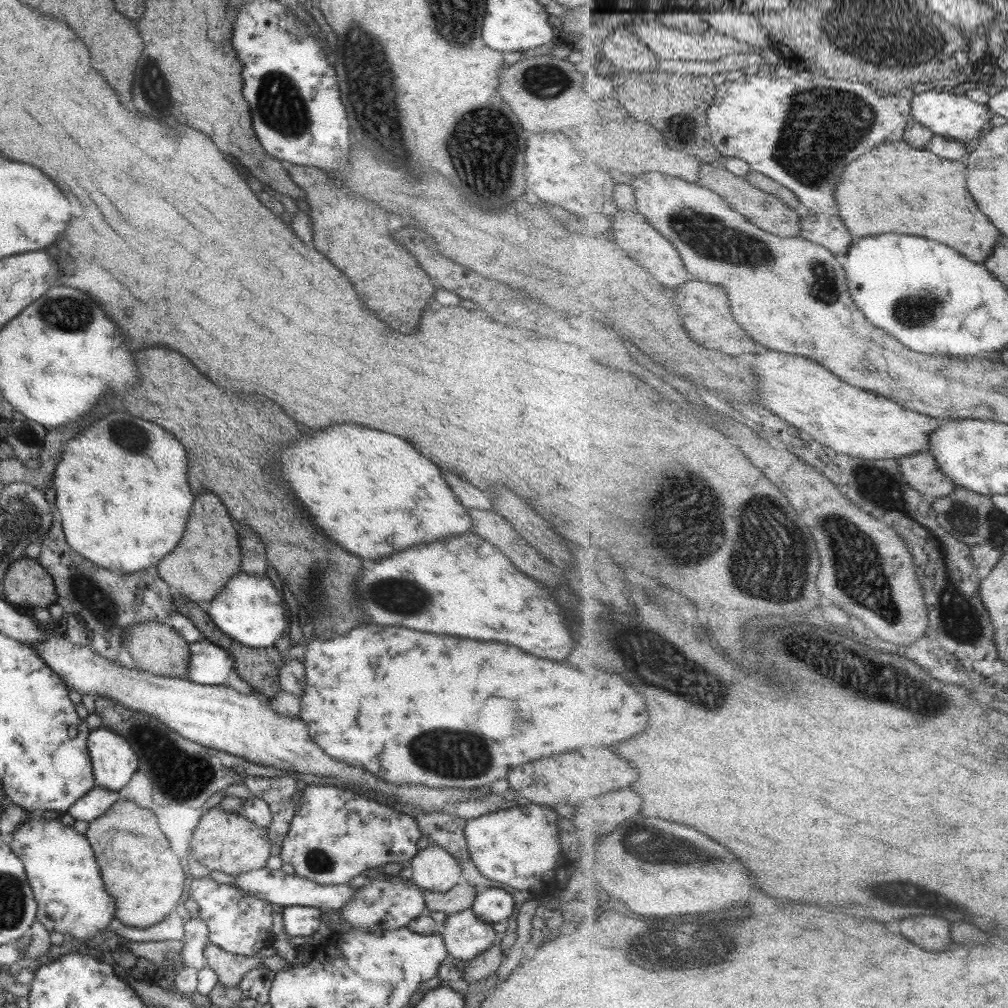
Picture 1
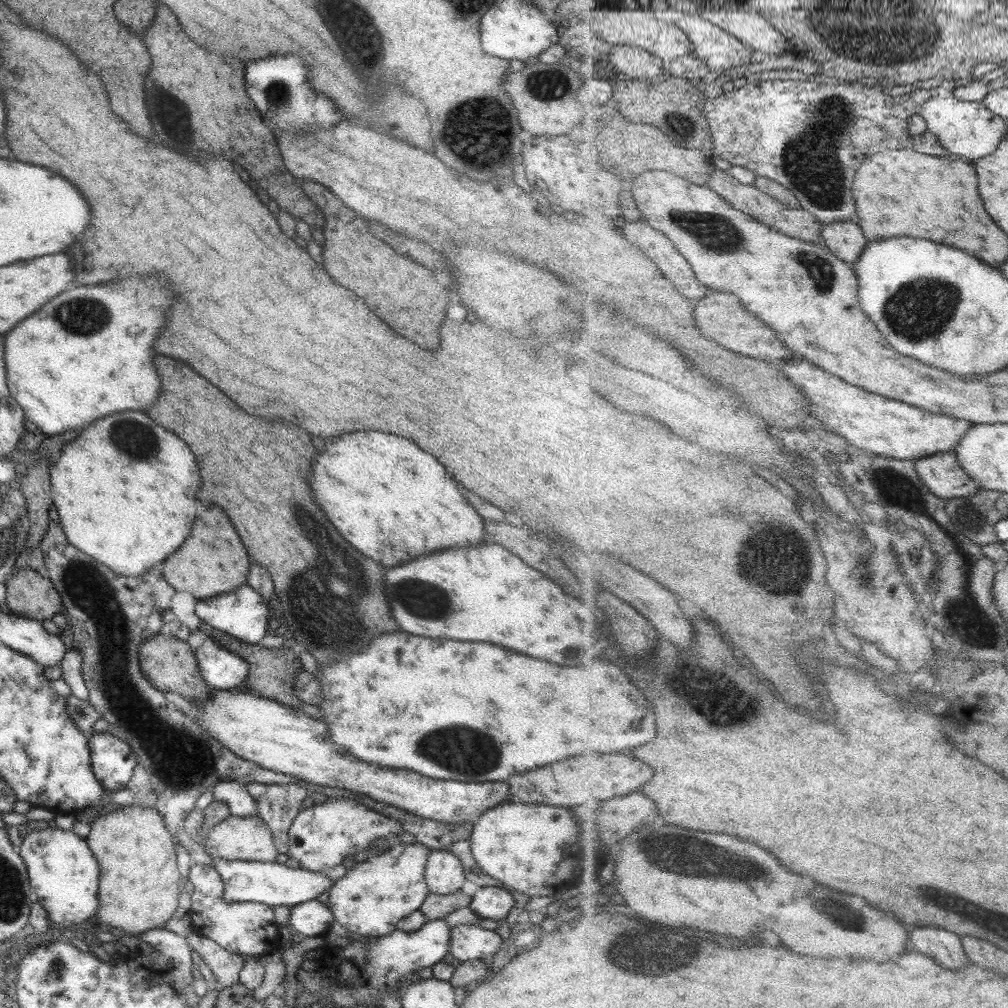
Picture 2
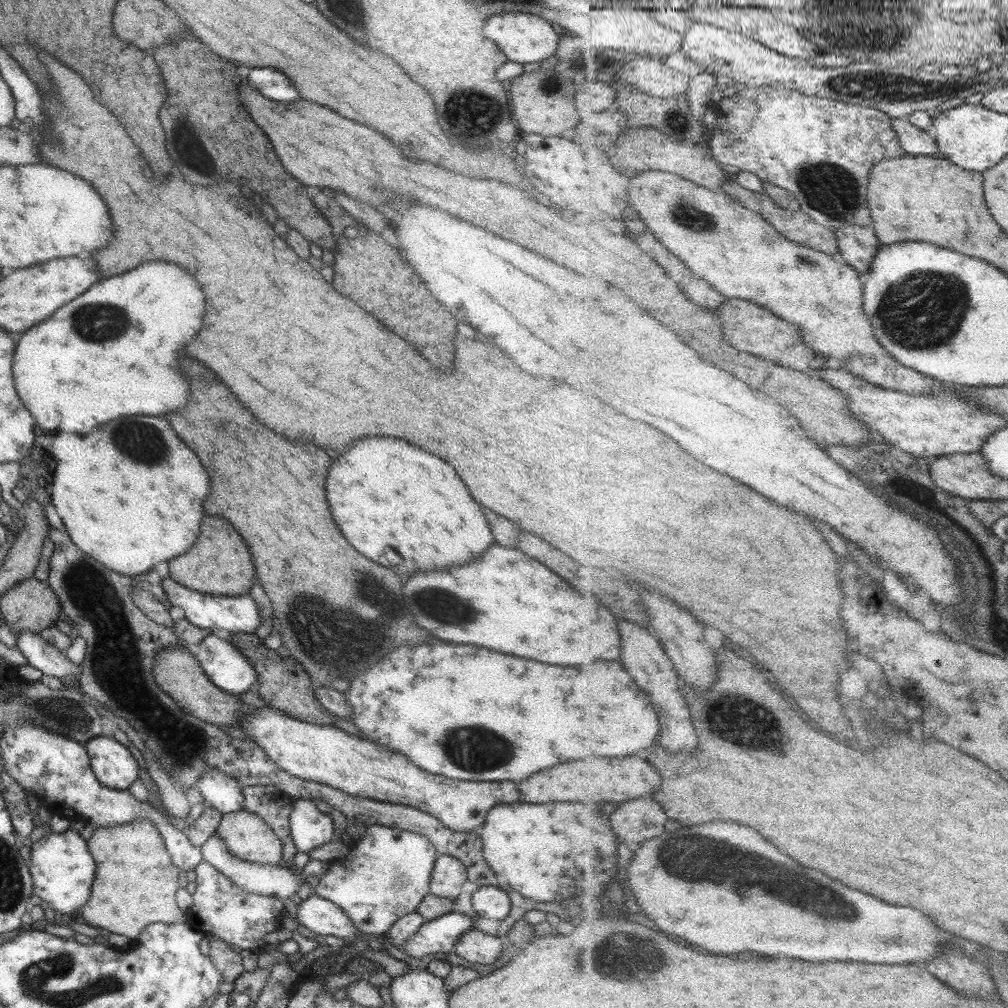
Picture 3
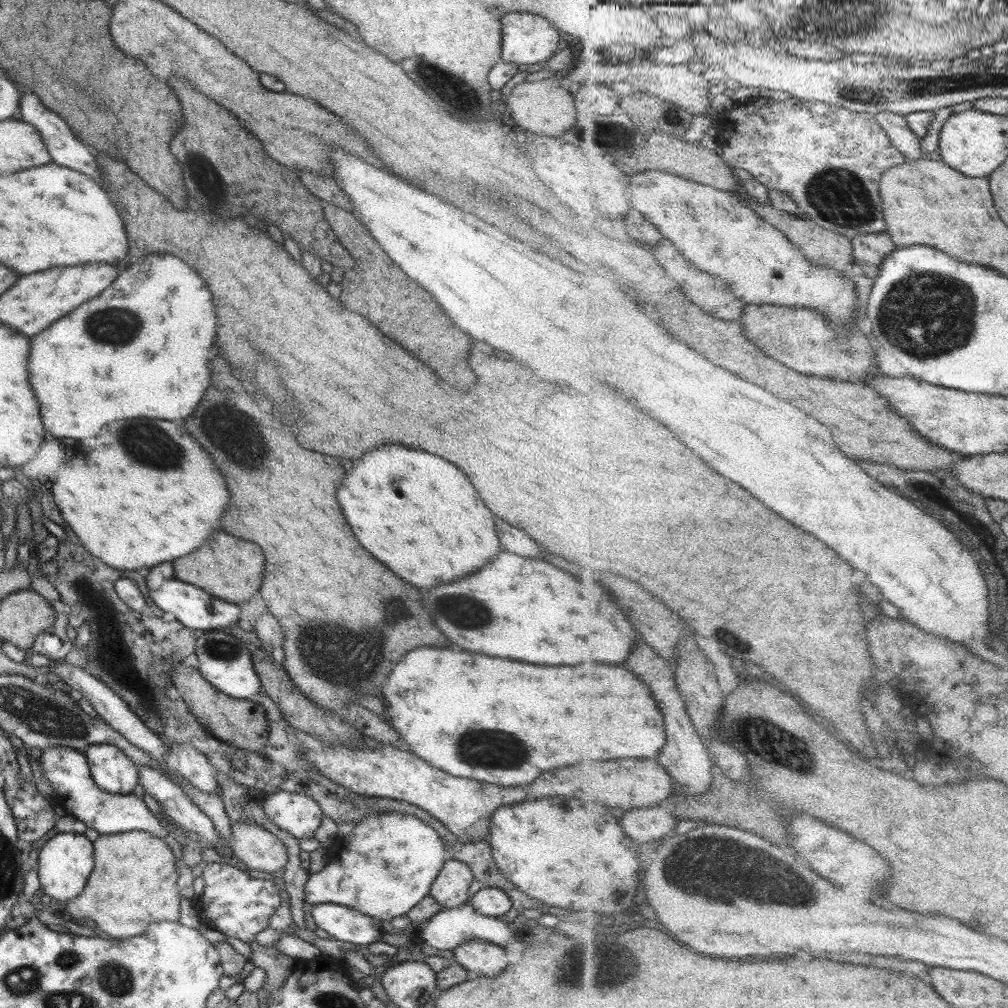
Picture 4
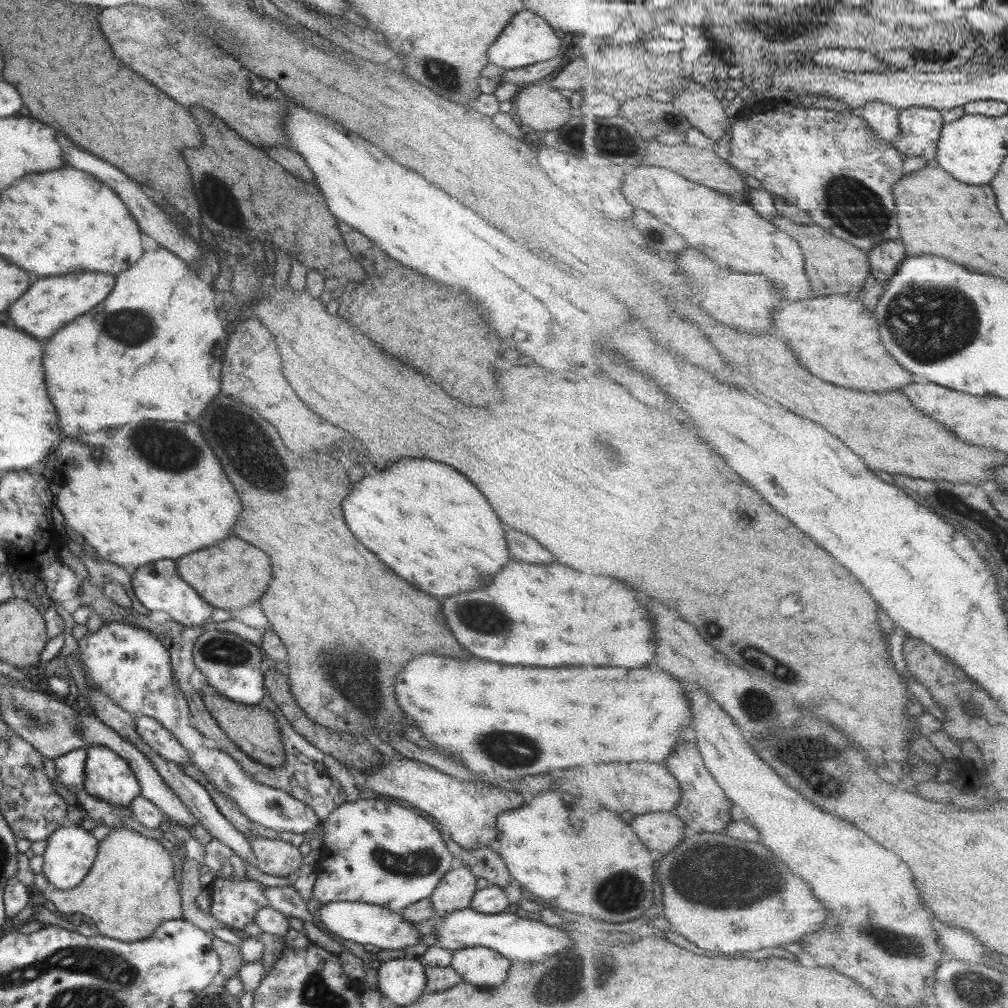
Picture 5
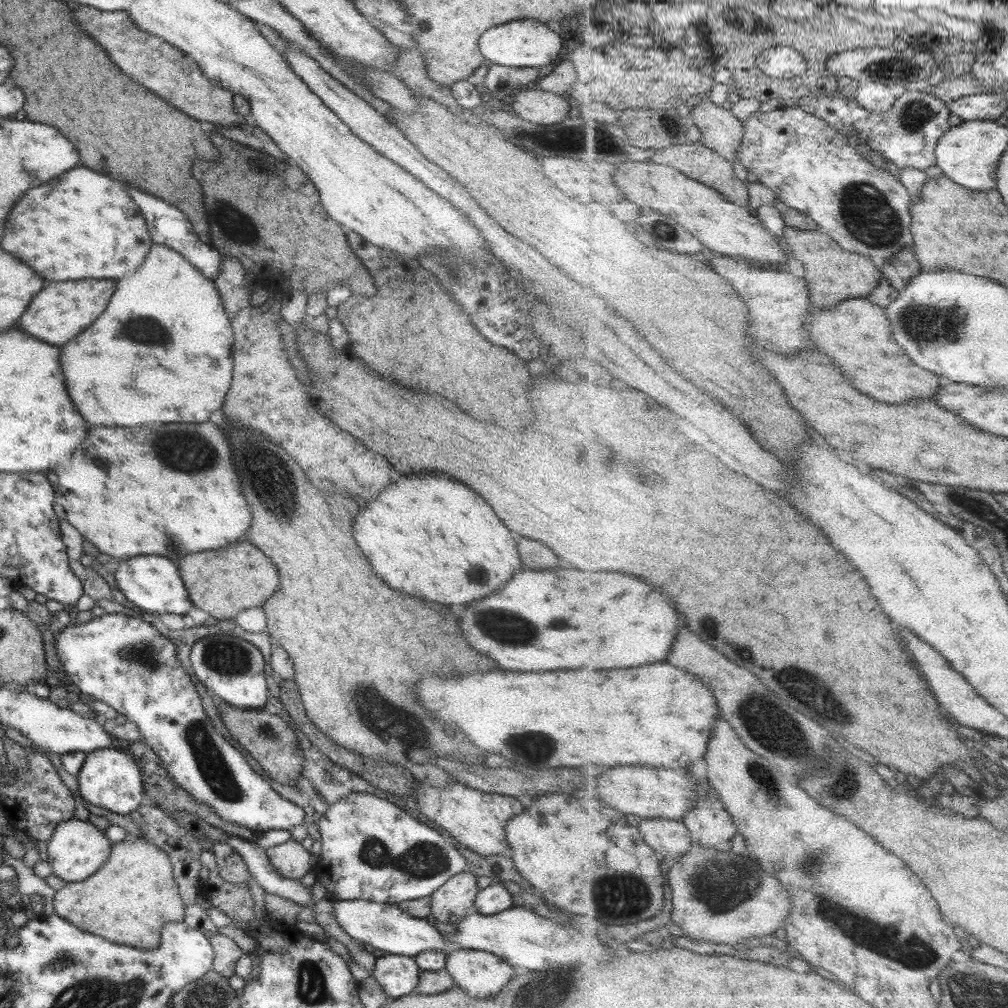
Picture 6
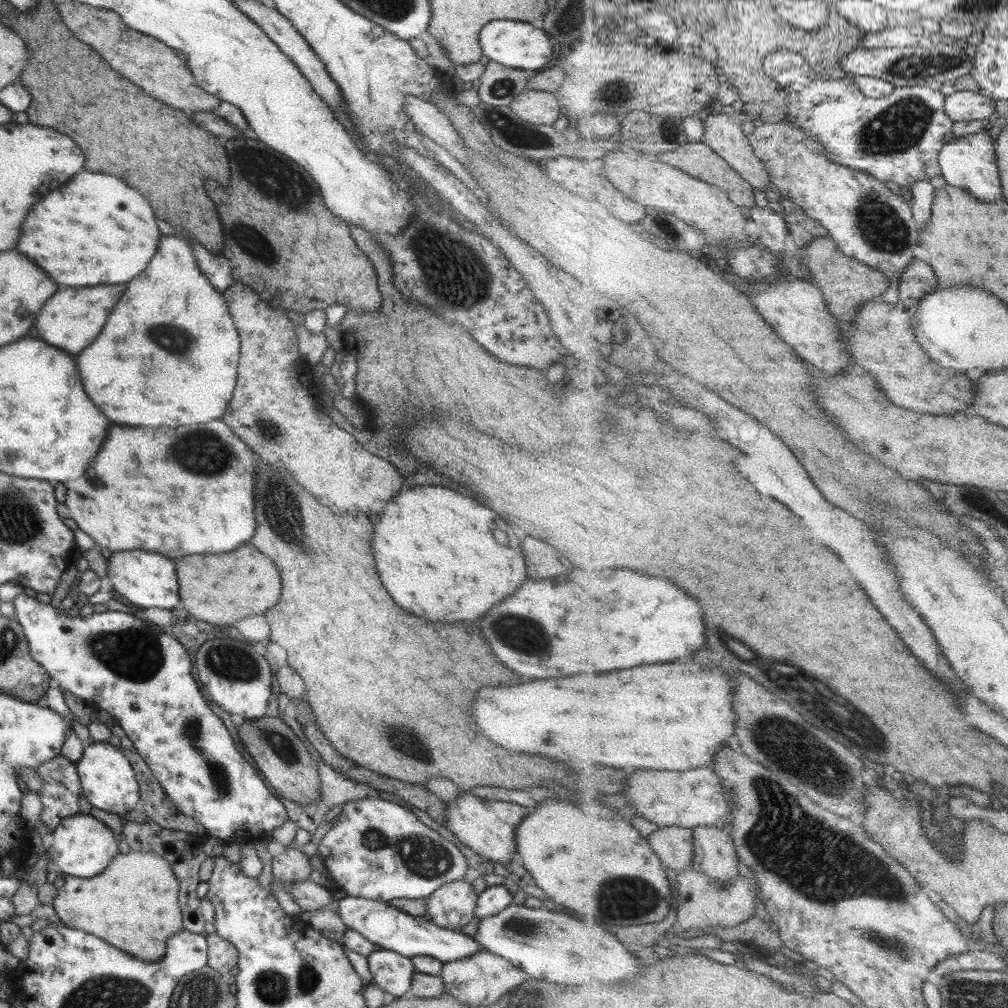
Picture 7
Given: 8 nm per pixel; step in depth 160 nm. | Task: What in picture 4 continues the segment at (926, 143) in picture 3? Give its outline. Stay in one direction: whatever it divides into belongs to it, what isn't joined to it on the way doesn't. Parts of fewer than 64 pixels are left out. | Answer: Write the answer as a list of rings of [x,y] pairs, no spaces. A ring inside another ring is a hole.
[[[892,112],[877,113],[876,118],[879,125],[887,131],[895,148],[898,148],[903,155],[912,160],[921,159],[925,150],[923,142],[911,127],[906,115],[895,114]]]

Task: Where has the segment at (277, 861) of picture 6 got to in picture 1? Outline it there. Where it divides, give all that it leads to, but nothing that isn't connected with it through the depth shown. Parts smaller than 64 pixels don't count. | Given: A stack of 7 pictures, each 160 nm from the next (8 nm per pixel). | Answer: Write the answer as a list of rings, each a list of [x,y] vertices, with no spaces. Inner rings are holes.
[[[218,805],[203,813],[192,831],[187,852],[181,856],[183,862],[191,856],[209,871],[219,870],[235,876],[248,870],[265,867],[270,855],[270,842],[266,829],[255,826],[237,812],[222,812]]]

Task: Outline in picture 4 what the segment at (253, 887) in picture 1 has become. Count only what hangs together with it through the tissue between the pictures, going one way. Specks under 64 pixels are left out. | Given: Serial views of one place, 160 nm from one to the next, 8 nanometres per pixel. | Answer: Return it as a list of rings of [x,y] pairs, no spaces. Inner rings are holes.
[[[153,768],[136,769],[141,788],[159,804],[166,818],[197,838],[202,846],[213,848],[215,844],[220,845],[213,823],[191,802],[179,785],[175,785],[167,775]]]

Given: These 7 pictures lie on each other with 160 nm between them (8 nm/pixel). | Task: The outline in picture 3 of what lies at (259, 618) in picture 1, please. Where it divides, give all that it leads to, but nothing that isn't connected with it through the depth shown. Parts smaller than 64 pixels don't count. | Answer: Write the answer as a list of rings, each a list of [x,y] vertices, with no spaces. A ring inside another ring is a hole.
[[[171,577],[161,579],[161,588],[171,607],[181,609],[183,617],[185,617],[184,620],[196,628],[223,629],[228,630],[231,634],[249,634],[249,632],[257,630],[259,626],[263,628],[261,619],[259,619],[259,611],[257,611],[253,600],[247,594],[243,594],[241,598],[239,596],[233,598],[233,596],[193,592],[193,590],[189,590],[187,587],[175,582]]]

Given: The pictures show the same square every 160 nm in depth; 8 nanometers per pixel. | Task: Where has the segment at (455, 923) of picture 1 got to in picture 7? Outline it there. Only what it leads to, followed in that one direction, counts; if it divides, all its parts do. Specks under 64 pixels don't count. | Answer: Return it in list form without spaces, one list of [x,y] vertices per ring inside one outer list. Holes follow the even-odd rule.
[[[483,950],[467,958],[443,963],[439,975],[445,993],[463,1004],[483,1007],[497,1002],[506,992],[523,984],[528,978],[522,970],[515,968],[508,960]]]

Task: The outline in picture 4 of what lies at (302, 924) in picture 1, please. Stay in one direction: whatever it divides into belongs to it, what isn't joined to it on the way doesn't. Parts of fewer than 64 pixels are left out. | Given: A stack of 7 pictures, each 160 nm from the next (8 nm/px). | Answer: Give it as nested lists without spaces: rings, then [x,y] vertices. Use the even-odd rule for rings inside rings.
[[[313,904],[309,910],[317,928],[341,942],[371,944],[384,933],[381,921],[368,917],[358,910],[331,904]]]

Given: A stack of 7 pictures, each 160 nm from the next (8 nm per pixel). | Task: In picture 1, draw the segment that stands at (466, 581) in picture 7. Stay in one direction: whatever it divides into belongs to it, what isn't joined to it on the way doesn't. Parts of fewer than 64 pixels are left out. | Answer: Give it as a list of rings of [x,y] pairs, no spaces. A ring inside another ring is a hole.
[[[349,424],[331,426],[315,432],[313,436],[303,436],[295,442],[295,446],[285,448],[279,458],[279,472],[293,490],[293,496],[309,508],[321,532],[359,558],[379,560],[415,546],[415,542],[423,544],[451,537],[451,534],[472,534],[468,509],[447,488],[437,466],[433,470],[433,464],[427,458],[417,454],[405,440],[393,434]]]

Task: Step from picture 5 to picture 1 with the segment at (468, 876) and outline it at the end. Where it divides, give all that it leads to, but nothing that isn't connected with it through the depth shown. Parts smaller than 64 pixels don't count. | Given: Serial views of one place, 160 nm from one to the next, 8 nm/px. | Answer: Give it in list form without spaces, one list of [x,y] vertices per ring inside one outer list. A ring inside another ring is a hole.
[[[438,846],[419,849],[408,862],[409,880],[417,887],[444,893],[463,882],[459,863]]]

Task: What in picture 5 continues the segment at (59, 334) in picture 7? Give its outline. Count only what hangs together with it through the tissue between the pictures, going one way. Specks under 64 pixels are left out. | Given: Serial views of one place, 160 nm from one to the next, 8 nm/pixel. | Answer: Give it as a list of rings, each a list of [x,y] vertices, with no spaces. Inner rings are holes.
[[[65,274],[55,278],[43,278],[29,286],[29,290],[9,306],[7,316],[11,318],[13,326],[25,334],[31,334],[39,340],[51,338],[57,330],[63,328],[73,318],[89,312],[95,308],[103,298],[111,292],[116,277],[111,274]]]

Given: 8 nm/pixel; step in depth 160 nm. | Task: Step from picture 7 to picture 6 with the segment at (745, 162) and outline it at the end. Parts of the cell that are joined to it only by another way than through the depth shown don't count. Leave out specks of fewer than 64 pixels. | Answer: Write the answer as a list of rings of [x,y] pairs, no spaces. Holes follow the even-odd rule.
[[[701,102],[692,104],[691,118],[698,130],[703,134],[703,143],[705,146],[711,147],[717,154],[722,155],[726,160],[732,163],[737,161],[737,151],[741,148],[741,140],[743,140],[746,132],[744,122],[733,116],[731,109],[725,110],[712,102]]]

